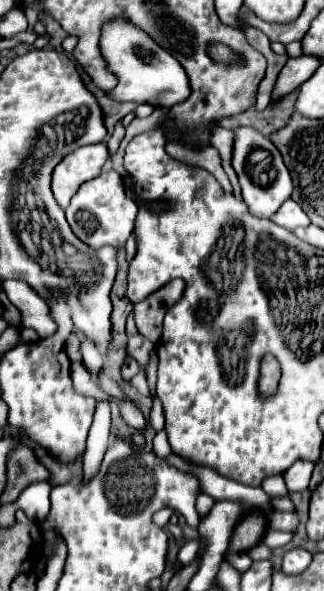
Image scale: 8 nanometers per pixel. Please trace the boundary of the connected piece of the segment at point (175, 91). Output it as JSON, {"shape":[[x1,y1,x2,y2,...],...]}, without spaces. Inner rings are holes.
{"shape":[[115,17,105,21,99,41,101,55,107,63,107,69,117,77,117,85,107,91,113,101,125,103,149,103,153,107,171,107,179,101,185,101,191,93,188,76,177,59,171,57,161,45,157,45,143,29,139,29,127,17]]}

